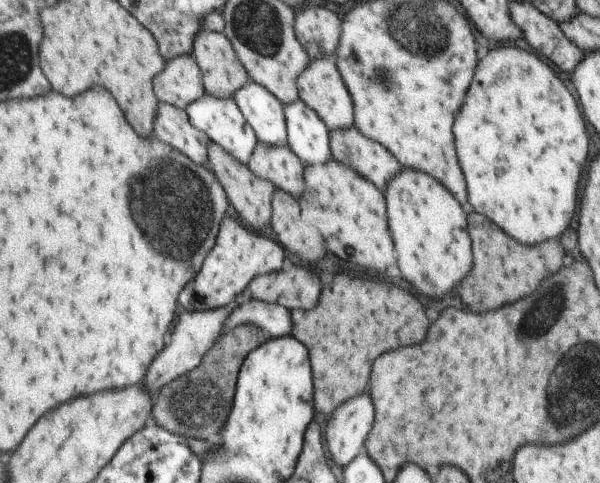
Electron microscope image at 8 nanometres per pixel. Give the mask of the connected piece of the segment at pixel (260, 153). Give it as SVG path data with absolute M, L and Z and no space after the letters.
M259 141L246 165L255 177L270 180L287 195L298 199L306 193L305 168L287 144L273 147Z

